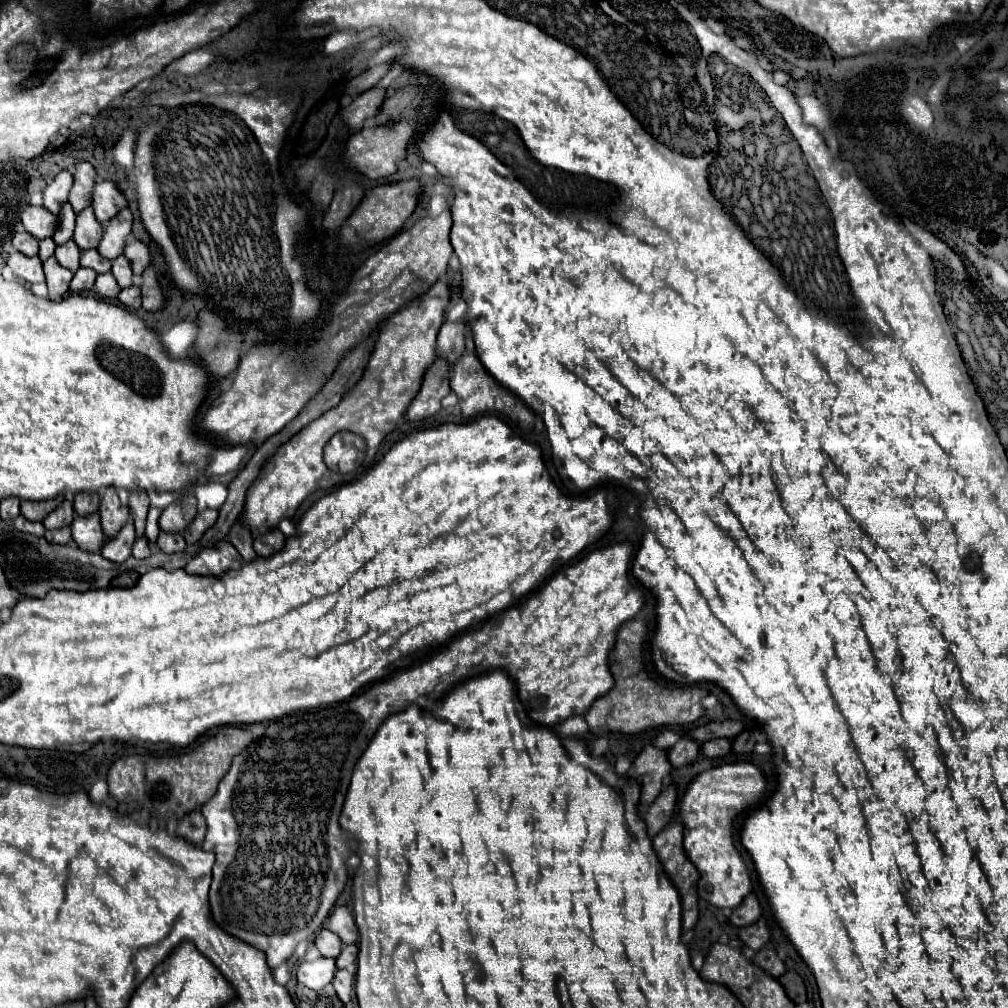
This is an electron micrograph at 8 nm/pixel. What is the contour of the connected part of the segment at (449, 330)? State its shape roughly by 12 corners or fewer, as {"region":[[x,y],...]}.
{"region":[[445,320],[437,354],[455,362],[465,350],[465,320]]}

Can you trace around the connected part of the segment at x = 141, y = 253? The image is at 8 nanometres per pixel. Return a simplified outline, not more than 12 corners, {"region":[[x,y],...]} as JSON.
{"region":[[127,240],[123,256],[133,274],[141,274],[151,262],[147,246]]}

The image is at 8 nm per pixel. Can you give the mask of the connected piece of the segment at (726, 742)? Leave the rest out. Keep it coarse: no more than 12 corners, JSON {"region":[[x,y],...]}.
{"region":[[715,738],[701,746],[709,758],[727,756],[731,752],[729,738]]}

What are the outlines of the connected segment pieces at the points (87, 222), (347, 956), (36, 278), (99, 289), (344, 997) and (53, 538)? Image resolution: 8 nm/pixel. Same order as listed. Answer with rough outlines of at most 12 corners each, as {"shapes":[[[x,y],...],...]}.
{"shapes":[[[91,206],[77,214],[73,240],[81,250],[97,248],[103,228]],[[343,946],[337,968],[349,968],[357,960],[357,946]],[[13,250],[7,260],[15,276],[35,284],[45,282],[39,256]],[[99,274],[95,292],[105,300],[115,300],[121,292],[113,274]],[[349,970],[335,972],[333,988],[341,1002],[351,1000],[355,976]],[[71,528],[47,530],[45,538],[55,544],[71,540]]]}

